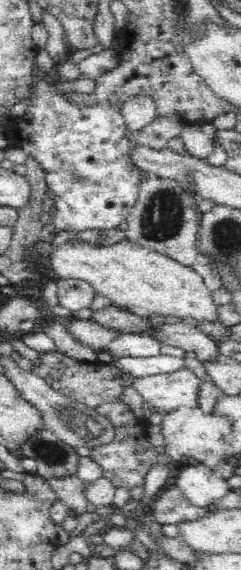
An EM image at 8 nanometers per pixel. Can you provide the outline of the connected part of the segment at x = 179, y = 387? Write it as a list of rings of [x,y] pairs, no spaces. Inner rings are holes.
[[[187,366],[170,374],[134,379],[134,387],[144,401],[153,405],[153,408],[163,415],[181,406],[197,406],[201,384],[201,378]]]

